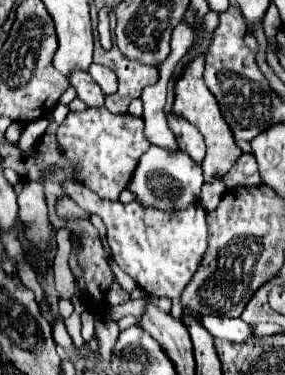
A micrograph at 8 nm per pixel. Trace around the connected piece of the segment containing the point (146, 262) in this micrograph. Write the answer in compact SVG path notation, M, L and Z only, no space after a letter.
M64 183L62 187L84 211L102 217L108 229L108 243L120 269L138 281L140 287L146 287L150 295L168 297L172 301L174 317L180 317L182 289L194 277L208 247L206 209L200 203L190 203L190 207L182 211L162 211L156 207L142 207L136 201L126 205L112 203L76 183Z

